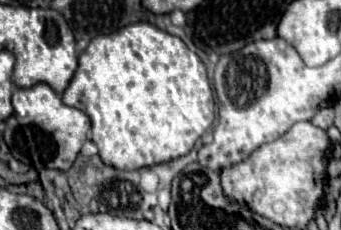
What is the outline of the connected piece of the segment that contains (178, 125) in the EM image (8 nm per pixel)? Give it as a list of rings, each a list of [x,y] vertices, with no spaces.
[[[149,22],[129,24],[119,32],[93,38],[79,58],[73,80],[63,92],[63,102],[79,108],[91,118],[91,140],[97,144],[101,160],[119,170],[155,166],[189,154],[215,120],[215,100],[205,64],[181,38],[167,34]]]

